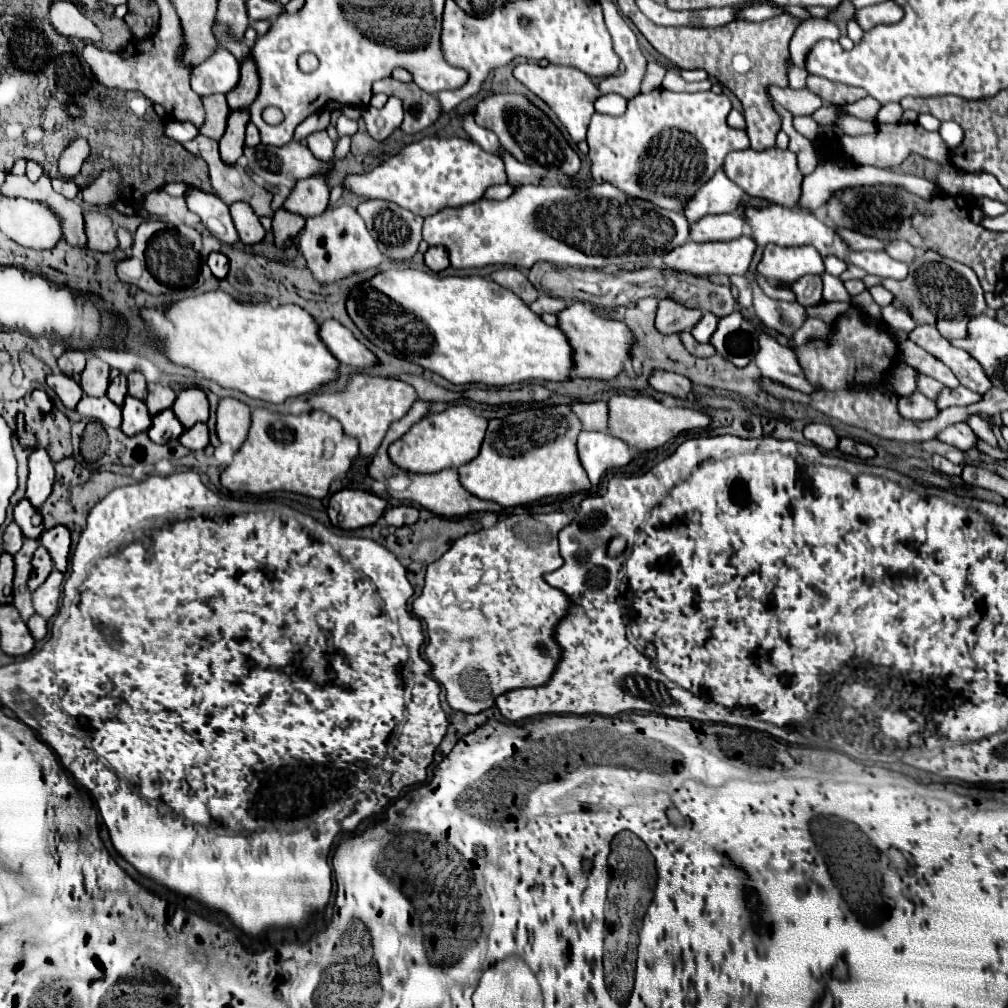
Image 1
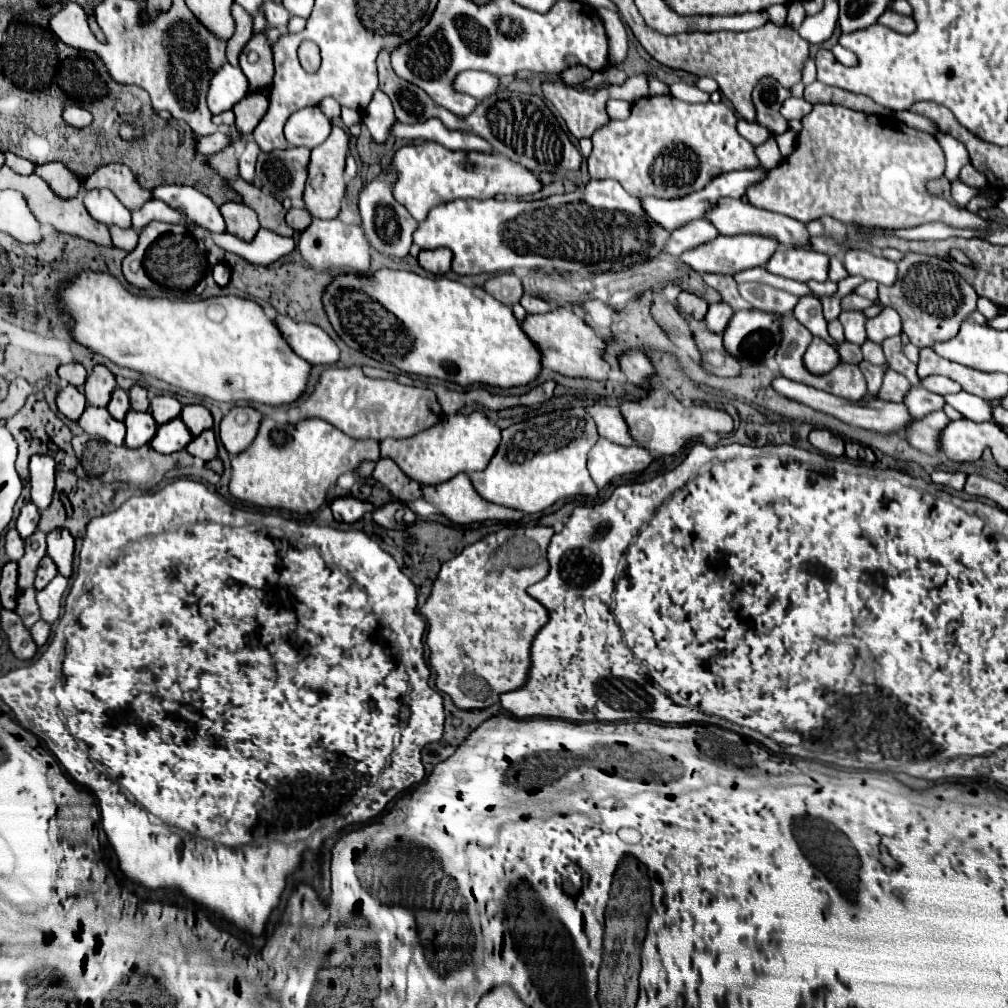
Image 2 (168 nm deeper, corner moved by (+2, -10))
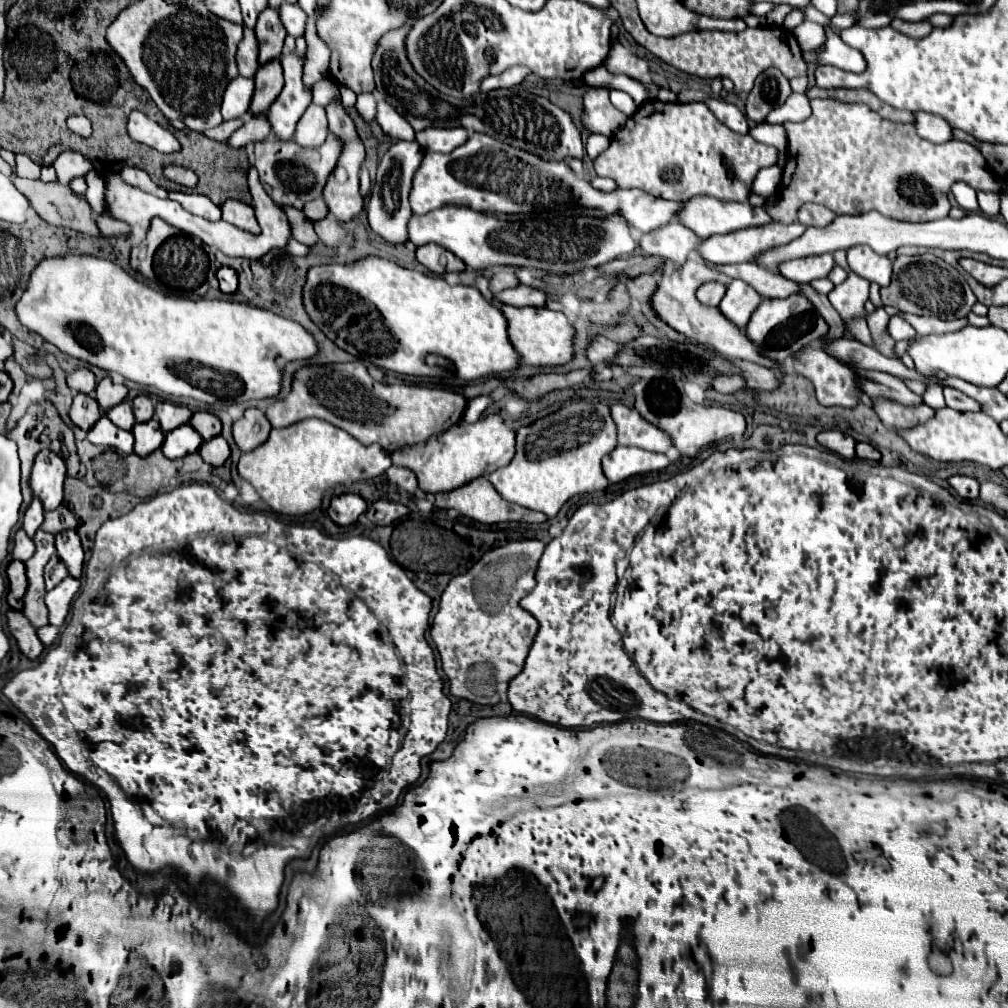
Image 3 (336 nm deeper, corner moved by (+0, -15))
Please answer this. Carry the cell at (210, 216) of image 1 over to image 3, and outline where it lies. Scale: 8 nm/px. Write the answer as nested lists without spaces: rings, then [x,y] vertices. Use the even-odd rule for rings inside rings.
[[[171,191],[169,193],[169,199],[177,201],[183,205],[183,209],[187,209],[189,213],[193,215],[199,215],[199,217],[205,217],[209,221],[219,221],[221,219],[221,209],[219,205],[215,205],[209,197],[205,195],[199,195],[199,193],[175,193]]]

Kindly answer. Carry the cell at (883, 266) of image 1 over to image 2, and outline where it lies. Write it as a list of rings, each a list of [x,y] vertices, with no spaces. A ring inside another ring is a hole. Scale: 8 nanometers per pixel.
[[[847,250],[843,254],[843,266],[849,274],[859,274],[865,280],[875,280],[879,284],[891,286],[897,278],[897,264],[883,258],[873,256],[867,250]]]

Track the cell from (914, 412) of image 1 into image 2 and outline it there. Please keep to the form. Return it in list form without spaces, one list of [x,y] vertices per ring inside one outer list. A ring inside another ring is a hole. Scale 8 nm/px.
[[[777,376],[773,380],[773,388],[791,398],[791,400],[797,400],[801,404],[807,404],[815,410],[821,410],[821,412],[827,412],[835,418],[839,418],[841,422],[847,422],[851,426],[857,426],[857,428],[865,428],[865,430],[873,430],[873,432],[903,432],[905,426],[913,420],[911,414],[907,412],[907,408],[903,404],[895,404],[895,402],[885,402],[885,400],[873,400],[873,402],[865,402],[865,400],[859,400],[859,402],[851,402],[851,400],[845,400],[845,398],[839,398],[839,396],[833,396],[833,394],[827,394],[827,392],[821,392],[821,390],[815,390],[811,386],[805,386],[805,384],[797,384],[797,382],[789,382],[787,378],[783,376]]]

